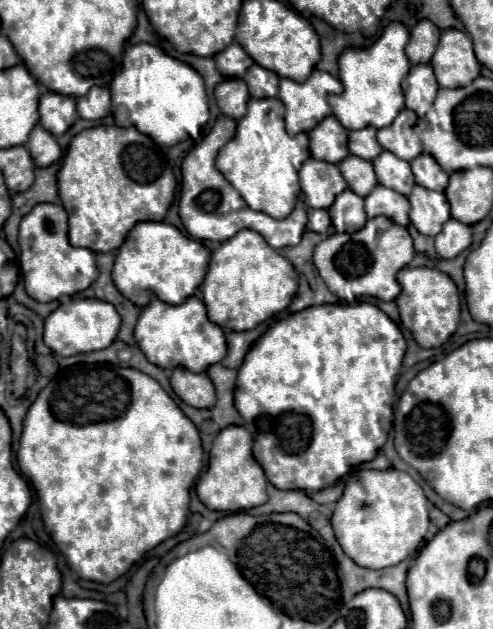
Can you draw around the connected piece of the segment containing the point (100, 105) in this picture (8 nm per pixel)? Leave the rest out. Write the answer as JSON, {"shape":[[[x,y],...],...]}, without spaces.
{"shape":[[[91,88],[87,96],[77,100],[77,112],[85,120],[101,120],[109,114],[111,96],[107,88]]]}

